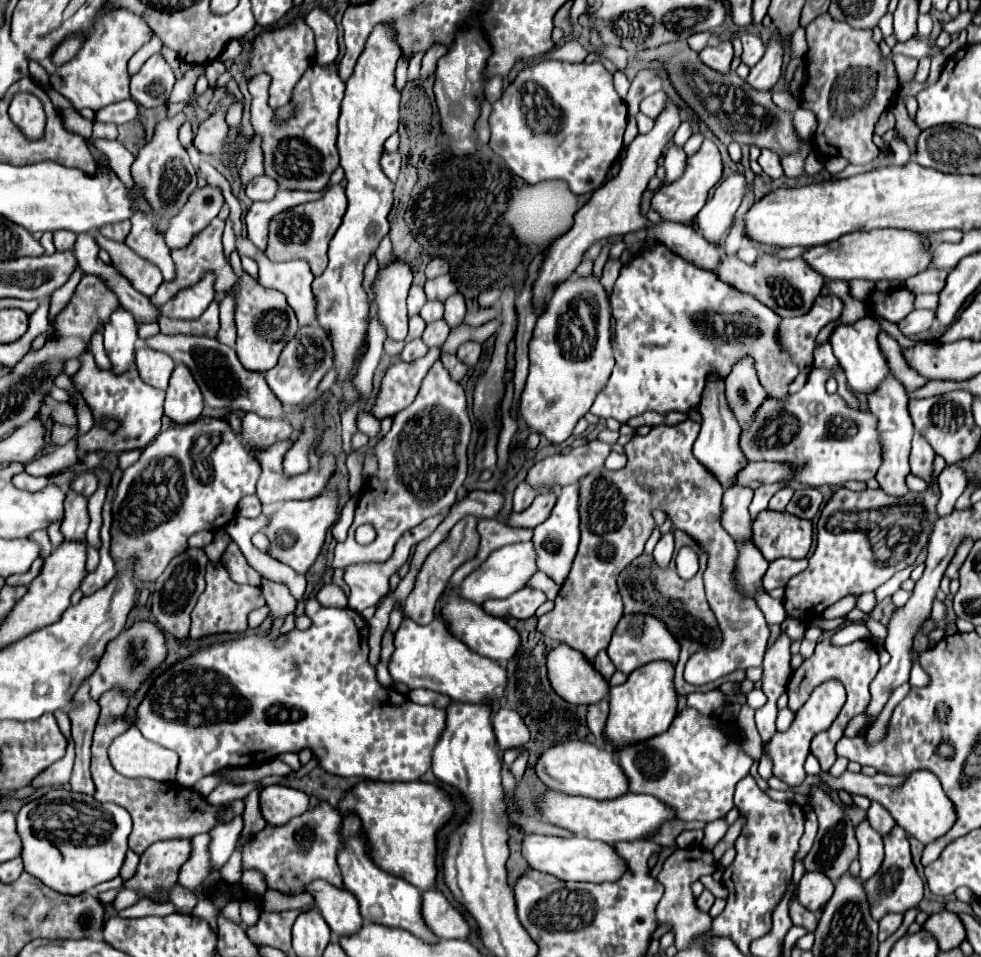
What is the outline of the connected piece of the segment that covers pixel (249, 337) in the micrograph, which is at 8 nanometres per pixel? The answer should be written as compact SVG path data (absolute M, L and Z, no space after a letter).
M232 253L230 263L234 267L234 273L242 275L240 291L238 291L238 309L236 309L236 329L238 329L236 353L238 353L240 363L248 367L248 371L264 373L278 363L282 349L298 331L298 321L292 307L288 305L286 297L280 291L262 287L258 281L254 281L242 271L238 253Z

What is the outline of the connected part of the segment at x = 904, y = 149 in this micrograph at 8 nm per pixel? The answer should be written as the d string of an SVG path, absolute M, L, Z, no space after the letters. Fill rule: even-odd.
M896 139L890 141L890 147L894 151L894 165L904 165L910 159L910 149L906 143L896 143Z

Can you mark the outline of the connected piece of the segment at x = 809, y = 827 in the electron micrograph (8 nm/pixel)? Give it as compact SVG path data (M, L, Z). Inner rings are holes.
M804 807L804 811L808 813L806 815L806 831L800 839L800 851L796 855L796 859L802 859L804 855L808 855L808 851L812 849L812 843L816 839L816 833L818 833L818 819L816 819L816 813L812 811L812 807ZM812 811L812 813L810 813Z

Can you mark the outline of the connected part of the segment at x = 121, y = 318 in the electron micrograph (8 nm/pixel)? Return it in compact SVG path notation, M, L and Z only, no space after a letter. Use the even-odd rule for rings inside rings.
M118 307L112 311L112 319L104 323L104 347L106 355L112 361L114 373L128 371L130 363L134 361L134 343L138 339L138 325L124 311L124 307Z

